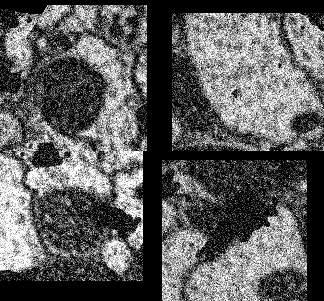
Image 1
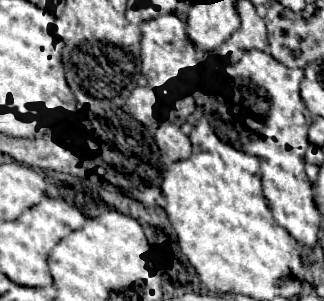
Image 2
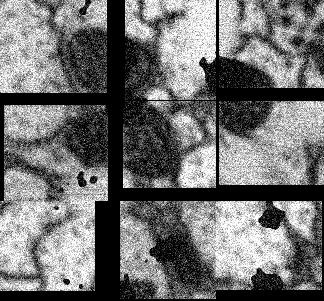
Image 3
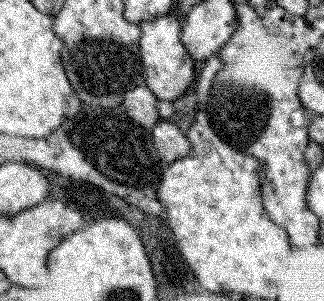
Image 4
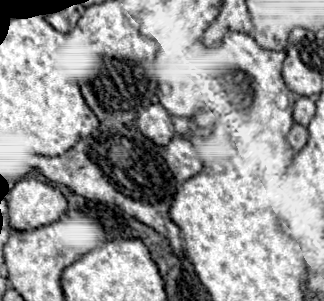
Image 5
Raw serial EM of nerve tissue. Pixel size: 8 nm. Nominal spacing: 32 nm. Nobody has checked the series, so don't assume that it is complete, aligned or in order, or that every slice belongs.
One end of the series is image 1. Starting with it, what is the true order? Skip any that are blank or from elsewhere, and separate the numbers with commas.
1, 2, 3, 4, 5

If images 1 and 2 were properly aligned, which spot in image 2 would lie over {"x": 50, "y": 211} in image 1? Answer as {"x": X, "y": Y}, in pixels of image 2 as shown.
{"x": 79, "y": 62}

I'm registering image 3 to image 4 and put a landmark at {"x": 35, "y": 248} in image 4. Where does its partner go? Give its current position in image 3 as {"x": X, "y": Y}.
{"x": 22, "y": 238}

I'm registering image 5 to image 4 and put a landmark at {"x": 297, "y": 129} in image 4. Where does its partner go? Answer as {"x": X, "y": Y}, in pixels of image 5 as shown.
{"x": 282, "y": 112}

